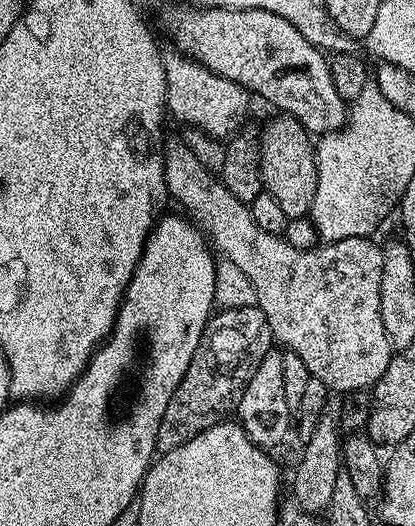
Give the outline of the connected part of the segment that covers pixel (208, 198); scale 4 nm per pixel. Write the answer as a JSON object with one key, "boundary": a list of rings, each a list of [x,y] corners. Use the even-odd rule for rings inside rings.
{"boundary":[[[181,139],[165,141],[162,161],[167,193],[171,197],[174,195],[187,208],[185,211],[192,217],[193,223],[202,229],[209,243],[219,253],[222,251],[221,255],[230,260],[232,266],[240,266],[240,274],[252,282],[252,290],[256,290],[258,299],[256,306],[264,318],[268,318],[275,341],[279,345],[282,343],[283,349],[300,354],[310,375],[320,378],[331,393],[353,394],[373,389],[384,370],[388,370],[392,355],[384,334],[384,322],[380,322],[380,274],[384,270],[382,248],[374,245],[373,239],[361,236],[331,240],[310,249],[296,249],[282,236],[260,230],[249,207],[241,204],[223,186],[221,179],[198,161]]]}

